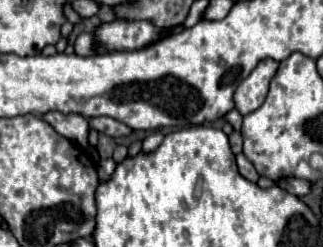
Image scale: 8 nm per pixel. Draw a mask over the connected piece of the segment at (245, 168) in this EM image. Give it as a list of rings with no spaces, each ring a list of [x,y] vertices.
[[[240,153],[240,155],[236,155],[236,161],[238,161],[238,169],[240,169],[240,175],[244,177],[244,179],[248,179],[248,181],[252,181],[252,183],[256,183],[258,181],[258,173],[256,173],[256,169],[254,169],[254,165]]]

